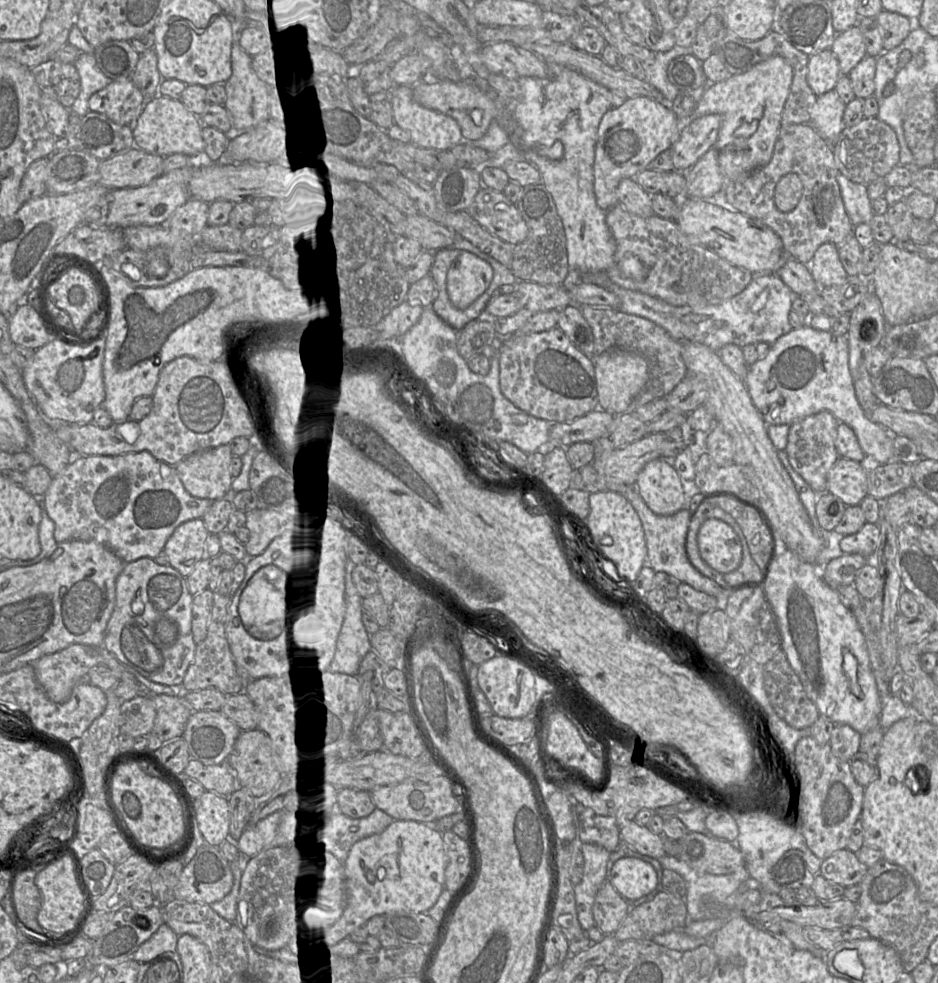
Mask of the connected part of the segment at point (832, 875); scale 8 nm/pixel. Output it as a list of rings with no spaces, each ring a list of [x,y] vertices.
[[[847,848],[834,852],[822,861],[819,874],[845,888],[861,883],[868,871],[856,854]]]

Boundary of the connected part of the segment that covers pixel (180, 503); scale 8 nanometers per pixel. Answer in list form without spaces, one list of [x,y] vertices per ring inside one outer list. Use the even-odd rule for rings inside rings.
[[[147,451],[117,456],[79,456],[58,474],[44,493],[45,508],[55,524],[57,543],[69,540],[94,540],[111,549],[125,563],[143,557],[155,559],[164,550],[167,540],[182,523],[202,518],[213,501],[196,498],[185,489],[175,466],[158,461]]]

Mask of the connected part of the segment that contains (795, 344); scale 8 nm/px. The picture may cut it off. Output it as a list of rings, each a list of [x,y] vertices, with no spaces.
[[[808,322],[779,337],[767,355],[750,365],[744,380],[753,404],[768,425],[792,425],[821,411],[829,411],[850,426],[874,464],[893,460],[893,435],[873,422],[859,404],[849,370],[847,335],[812,328]]]

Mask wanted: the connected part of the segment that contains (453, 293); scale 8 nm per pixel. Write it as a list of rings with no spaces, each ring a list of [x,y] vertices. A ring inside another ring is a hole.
[[[461,251],[449,266],[446,289],[449,300],[464,310],[488,288],[493,276],[491,265],[468,251]]]

